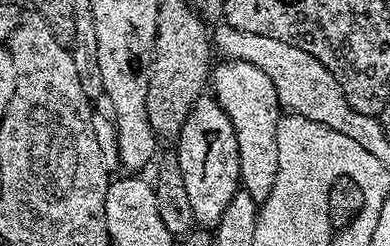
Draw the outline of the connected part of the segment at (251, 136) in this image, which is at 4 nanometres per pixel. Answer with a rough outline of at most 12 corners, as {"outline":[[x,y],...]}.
{"outline":[[242,60],[211,72],[231,119],[241,184],[263,202],[279,168],[281,107],[271,78]]}

